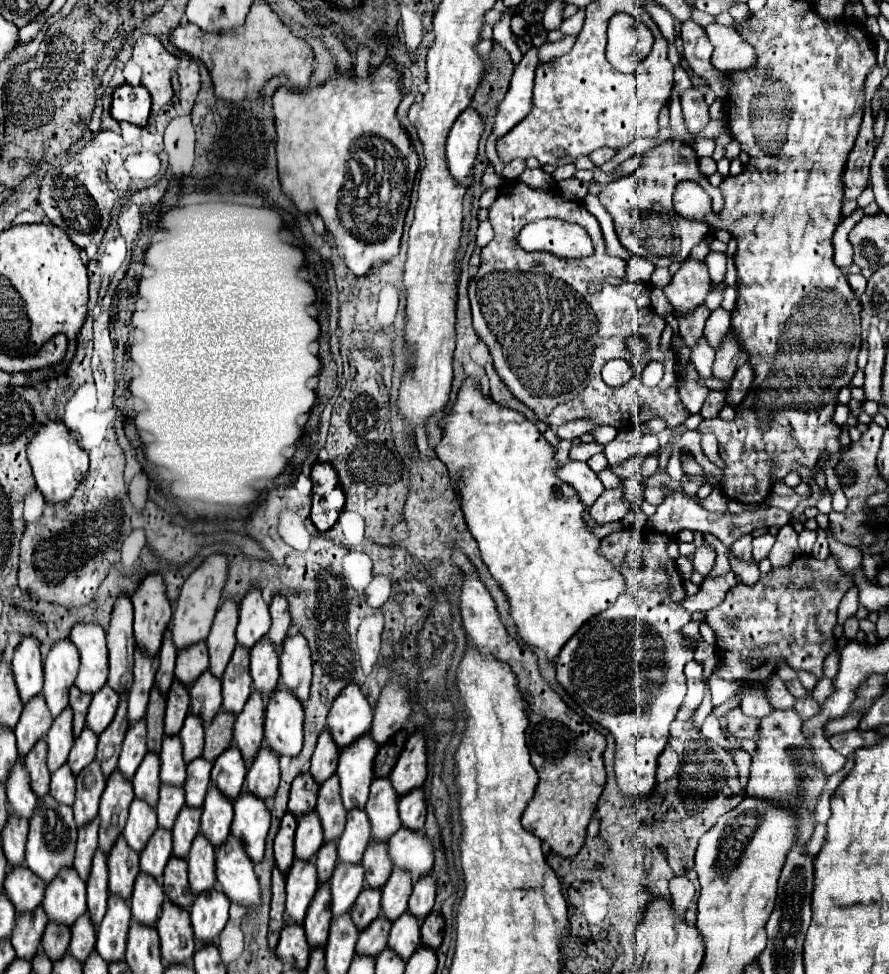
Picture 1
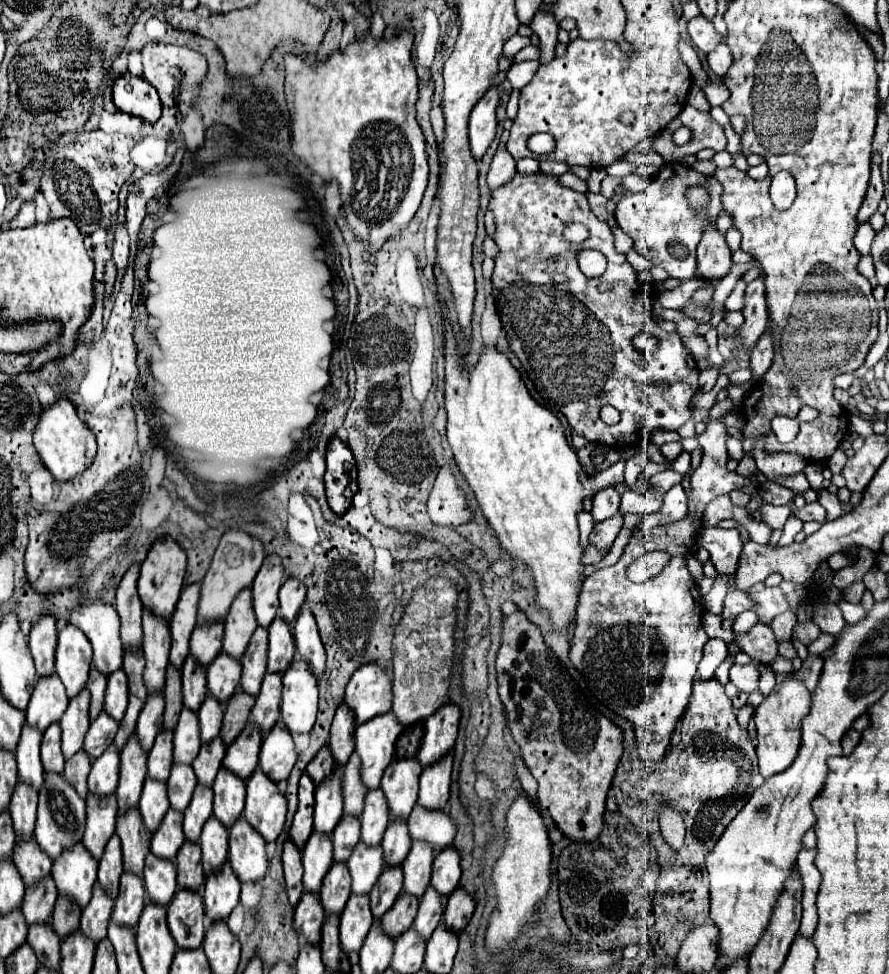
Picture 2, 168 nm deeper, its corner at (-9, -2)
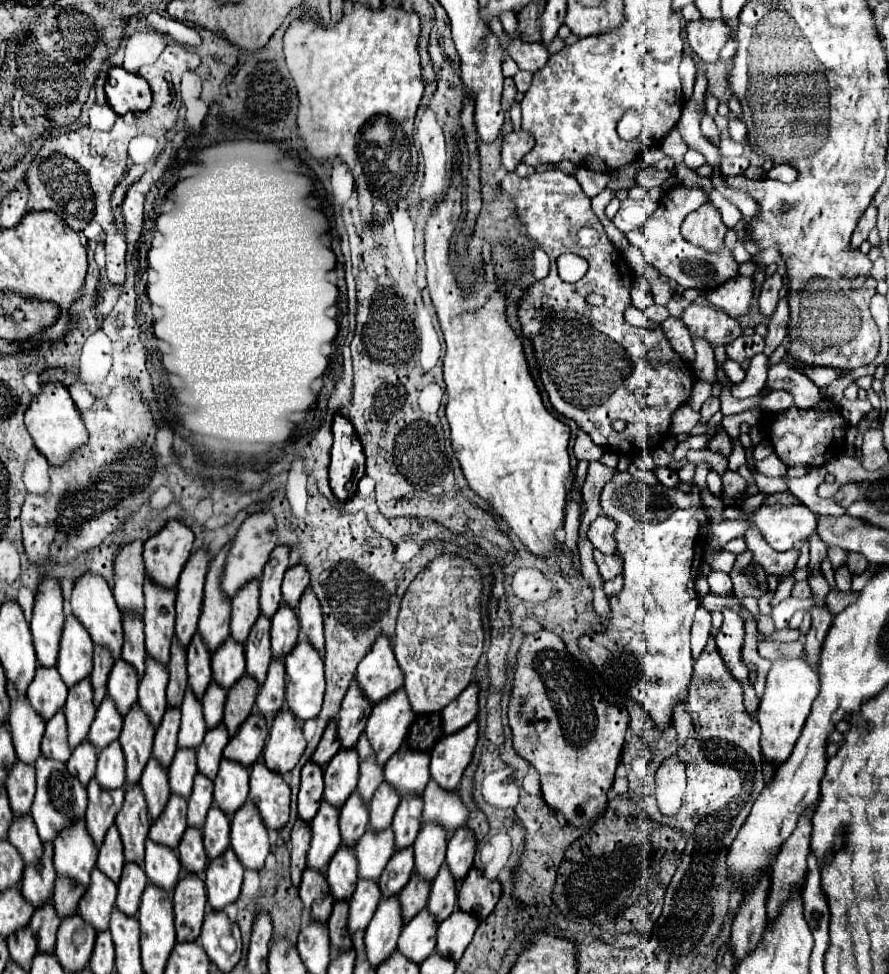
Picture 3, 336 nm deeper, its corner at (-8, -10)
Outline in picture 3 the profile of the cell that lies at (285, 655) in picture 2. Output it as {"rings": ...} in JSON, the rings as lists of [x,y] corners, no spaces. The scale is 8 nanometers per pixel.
{"rings":[[[286,603],[280,605],[280,611],[272,617],[272,655],[276,659],[284,659],[294,645],[298,643],[298,615],[292,607],[286,607]]]}

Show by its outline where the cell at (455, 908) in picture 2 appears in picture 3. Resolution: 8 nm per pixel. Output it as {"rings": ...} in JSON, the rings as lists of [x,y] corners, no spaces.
{"rings":[[[472,867],[458,891],[458,907],[480,919],[486,919],[496,907],[502,893],[502,885],[496,879],[484,877],[484,873]]]}

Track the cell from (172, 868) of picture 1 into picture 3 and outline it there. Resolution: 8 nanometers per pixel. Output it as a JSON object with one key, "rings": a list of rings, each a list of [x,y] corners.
{"rings":[[[194,827],[186,829],[186,835],[182,837],[182,843],[178,845],[178,855],[180,855],[180,863],[182,863],[184,871],[204,877],[208,857],[204,851],[200,829],[194,829]]]}

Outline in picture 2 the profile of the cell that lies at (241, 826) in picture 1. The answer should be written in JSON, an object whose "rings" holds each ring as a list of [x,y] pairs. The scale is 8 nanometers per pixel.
{"rings":[[[257,769],[247,781],[247,801],[243,811],[245,821],[269,843],[275,841],[283,831],[285,813],[287,799],[279,793],[277,785]]]}

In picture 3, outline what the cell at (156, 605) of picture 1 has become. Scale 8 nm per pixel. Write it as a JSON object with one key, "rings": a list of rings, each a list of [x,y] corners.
{"rings":[[[182,521],[166,523],[158,535],[144,543],[146,575],[162,587],[176,587],[178,577],[192,553],[194,533]]]}

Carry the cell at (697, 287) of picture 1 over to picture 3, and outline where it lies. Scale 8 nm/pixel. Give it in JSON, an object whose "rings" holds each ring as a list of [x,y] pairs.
{"rings":[[[710,201],[690,213],[682,223],[682,235],[686,241],[712,253],[724,245],[724,233],[726,225],[720,219],[720,211]]]}

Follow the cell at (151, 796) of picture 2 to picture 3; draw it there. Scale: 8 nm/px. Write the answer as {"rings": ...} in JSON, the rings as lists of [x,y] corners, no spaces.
{"rings":[[[150,757],[150,761],[146,763],[146,769],[142,773],[140,785],[146,795],[148,813],[152,815],[152,819],[158,819],[158,815],[162,813],[162,809],[166,807],[166,803],[170,799],[168,771],[162,771],[162,767],[158,767],[158,759]]]}

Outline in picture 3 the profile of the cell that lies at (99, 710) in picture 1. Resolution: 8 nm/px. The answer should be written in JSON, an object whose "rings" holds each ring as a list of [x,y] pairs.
{"rings":[[[118,659],[108,677],[108,693],[116,701],[118,711],[126,715],[136,701],[138,693],[138,675],[134,675],[134,667],[130,667],[124,659]]]}

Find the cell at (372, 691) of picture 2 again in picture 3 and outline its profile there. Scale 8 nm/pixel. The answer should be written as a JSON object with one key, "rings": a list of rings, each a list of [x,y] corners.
{"rings":[[[380,635],[374,641],[374,647],[358,665],[356,679],[372,703],[382,701],[402,687],[404,675],[396,663],[390,639],[386,635]]]}

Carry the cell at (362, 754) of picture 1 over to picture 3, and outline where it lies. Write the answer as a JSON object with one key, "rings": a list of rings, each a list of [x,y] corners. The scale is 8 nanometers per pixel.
{"rings":[[[402,687],[394,691],[390,699],[384,699],[378,703],[378,707],[374,707],[366,725],[366,735],[376,751],[380,765],[384,765],[398,751],[414,717],[416,715]]]}

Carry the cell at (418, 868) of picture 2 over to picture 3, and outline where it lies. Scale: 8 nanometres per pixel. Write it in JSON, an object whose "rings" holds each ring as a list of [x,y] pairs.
{"rings":[[[422,827],[416,841],[414,841],[414,861],[416,861],[416,873],[424,879],[434,879],[440,865],[446,859],[446,843],[448,835],[442,831],[442,827]]]}

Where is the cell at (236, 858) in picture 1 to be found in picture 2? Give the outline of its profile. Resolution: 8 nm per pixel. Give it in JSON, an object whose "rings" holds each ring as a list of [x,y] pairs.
{"rings":[[[237,819],[229,831],[229,863],[241,883],[257,883],[267,871],[265,841],[245,819]]]}

